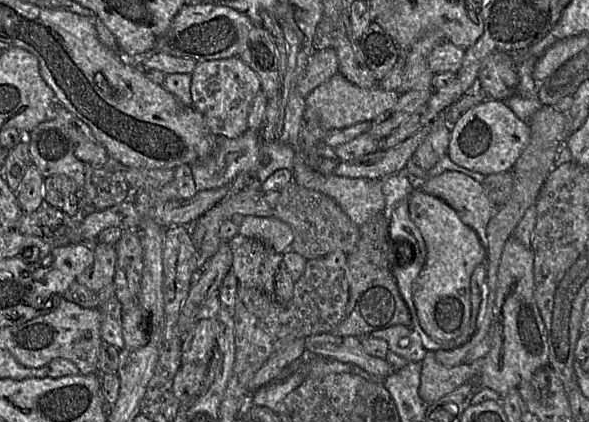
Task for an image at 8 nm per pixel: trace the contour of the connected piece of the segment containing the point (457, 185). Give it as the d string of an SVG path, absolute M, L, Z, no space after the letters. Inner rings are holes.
M457 171L414 182L424 192L450 205L487 248L487 225L498 208L490 202L480 182Z

